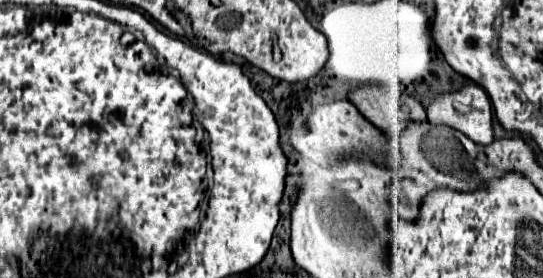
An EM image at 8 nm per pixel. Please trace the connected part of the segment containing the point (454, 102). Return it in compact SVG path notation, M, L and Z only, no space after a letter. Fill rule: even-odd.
M466 85L458 93L438 95L426 111L428 111L428 121L432 125L448 125L456 131L462 131L464 135L468 135L468 139L472 139L474 143L480 143L480 145L488 145L488 143L494 141L494 135L492 135L492 105L490 105L486 91L478 85Z

